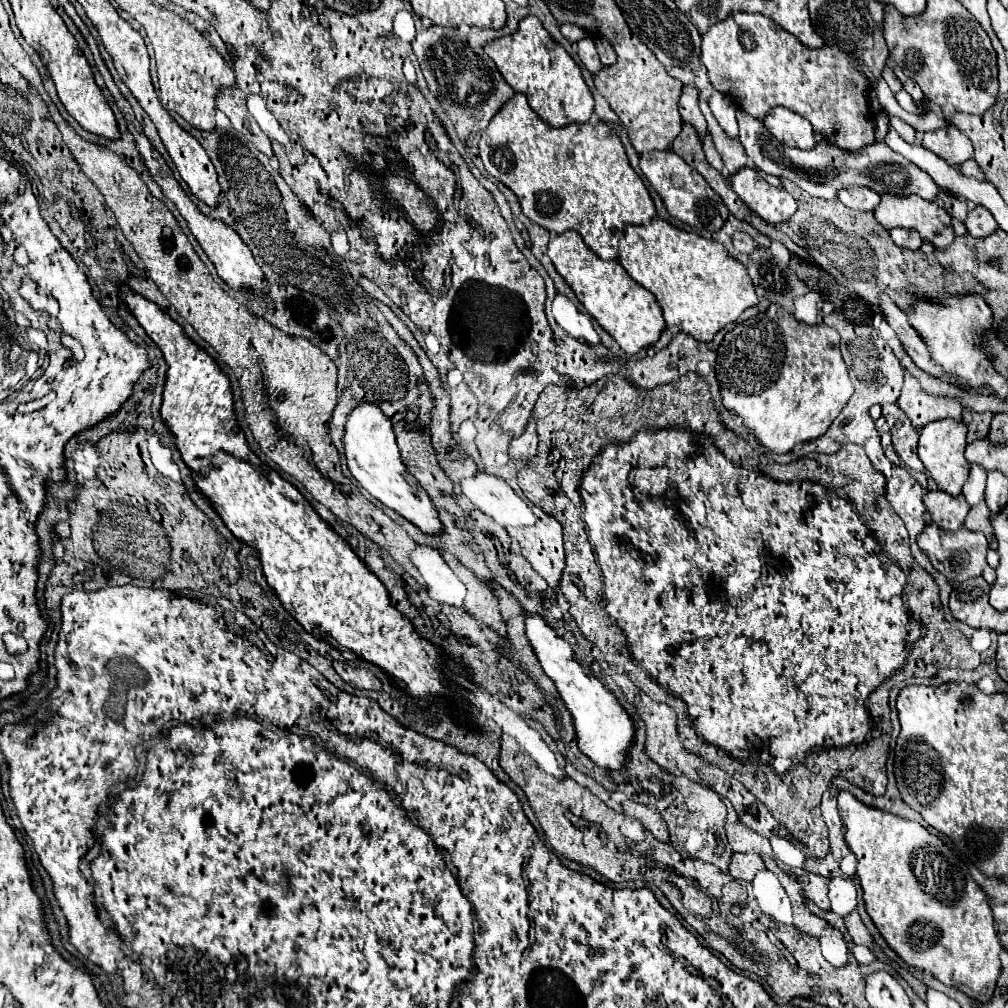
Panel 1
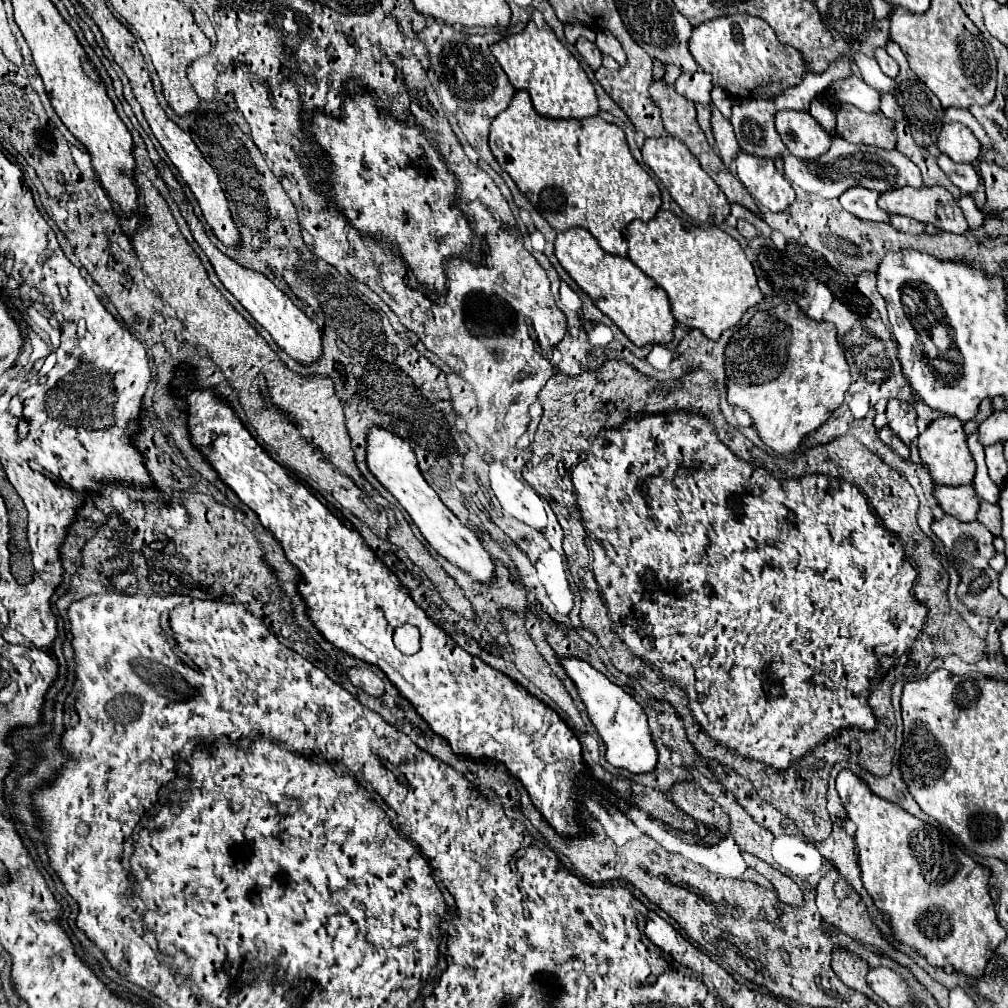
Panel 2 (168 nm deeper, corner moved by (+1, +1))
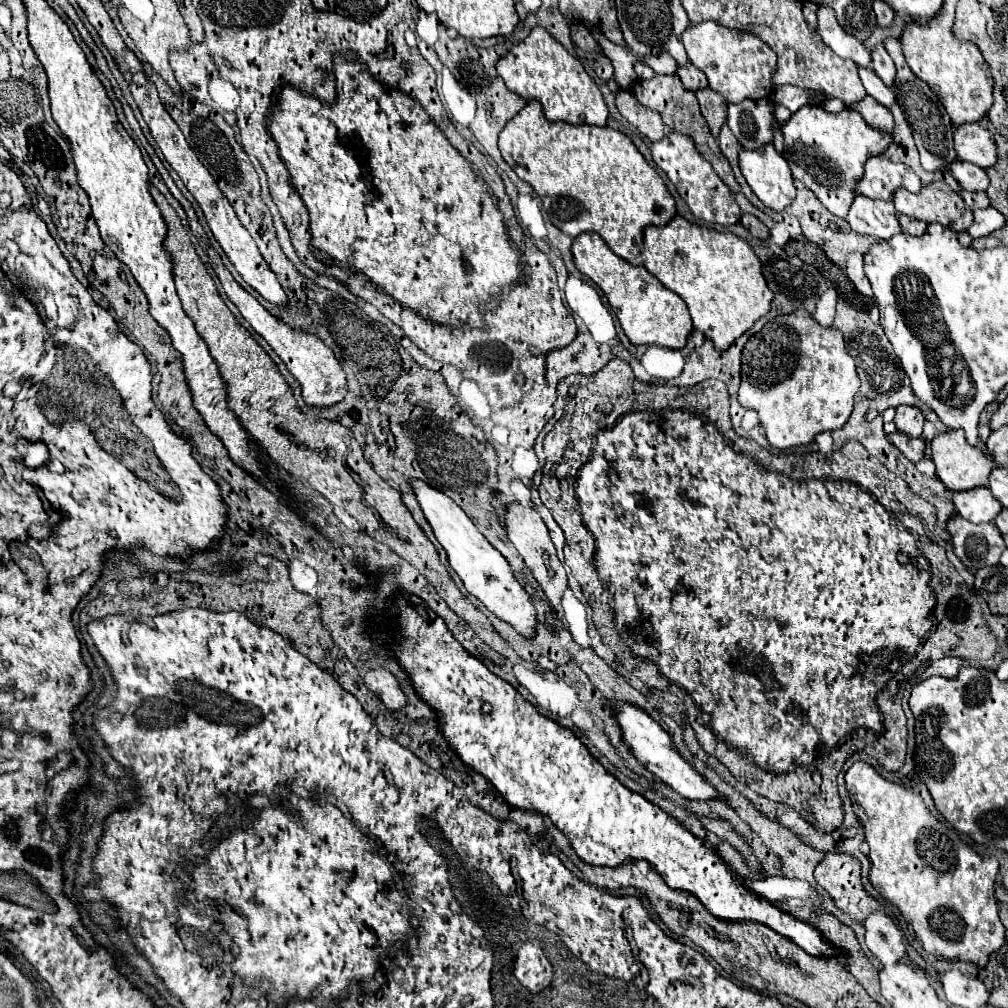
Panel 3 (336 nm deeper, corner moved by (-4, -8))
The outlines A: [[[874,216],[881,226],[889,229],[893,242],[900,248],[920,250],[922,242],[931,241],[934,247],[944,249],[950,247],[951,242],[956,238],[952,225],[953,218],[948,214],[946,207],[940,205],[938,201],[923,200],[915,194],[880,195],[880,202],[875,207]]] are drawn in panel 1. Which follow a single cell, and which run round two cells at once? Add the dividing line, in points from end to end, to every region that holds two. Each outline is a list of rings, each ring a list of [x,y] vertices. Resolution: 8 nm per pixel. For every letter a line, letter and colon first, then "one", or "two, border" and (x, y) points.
A: two, border (889, 230), (892, 227), (914, 229), (923, 241)

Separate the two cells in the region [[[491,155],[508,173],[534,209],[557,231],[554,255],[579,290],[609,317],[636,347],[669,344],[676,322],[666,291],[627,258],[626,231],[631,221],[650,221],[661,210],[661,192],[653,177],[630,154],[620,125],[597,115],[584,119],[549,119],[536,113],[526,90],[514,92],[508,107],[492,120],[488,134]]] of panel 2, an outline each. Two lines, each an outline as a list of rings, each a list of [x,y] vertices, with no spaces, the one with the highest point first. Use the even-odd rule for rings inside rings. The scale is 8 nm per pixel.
[[[526,90],[514,92],[508,107],[492,120],[488,134],[491,155],[508,173],[524,197],[557,232],[572,228],[588,231],[606,253],[627,256],[626,231],[631,221],[650,221],[661,210],[661,192],[653,177],[630,154],[620,125],[597,115],[584,119],[549,119],[536,113]]]
[[[581,228],[557,232],[554,255],[579,290],[609,317],[636,347],[669,344],[673,341],[676,322],[666,291],[659,287],[630,259],[606,253],[592,235]]]

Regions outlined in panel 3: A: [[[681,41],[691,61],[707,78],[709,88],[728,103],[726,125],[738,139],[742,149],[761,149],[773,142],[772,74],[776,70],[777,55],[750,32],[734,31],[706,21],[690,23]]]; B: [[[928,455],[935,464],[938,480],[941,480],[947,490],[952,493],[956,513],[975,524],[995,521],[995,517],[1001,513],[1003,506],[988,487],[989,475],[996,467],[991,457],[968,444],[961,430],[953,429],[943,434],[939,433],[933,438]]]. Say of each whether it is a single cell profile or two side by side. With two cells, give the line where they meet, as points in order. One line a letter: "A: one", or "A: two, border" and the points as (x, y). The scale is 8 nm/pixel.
A: two, border (770, 96), (756, 99), (746, 98), (741, 101), (728, 103)
B: two, border (987, 487), (981, 485), (952, 493)

